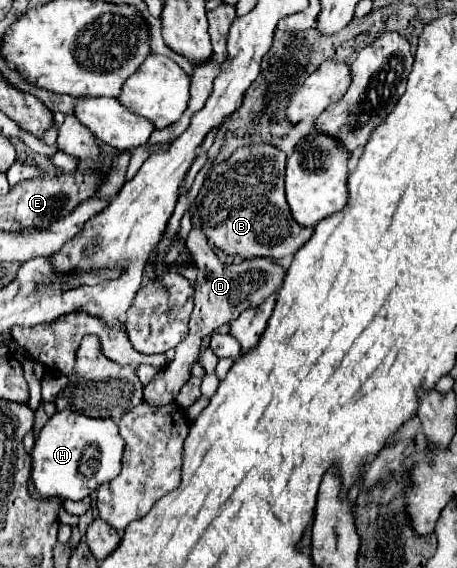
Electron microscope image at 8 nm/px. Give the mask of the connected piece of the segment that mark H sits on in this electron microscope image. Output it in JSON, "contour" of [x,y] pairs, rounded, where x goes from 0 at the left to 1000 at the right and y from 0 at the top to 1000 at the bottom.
{"contour":[[[155,720],[120,727],[72,787],[72,847],[94,875],[173,882],[265,833],[274,776],[247,738],[204,738]]]}

